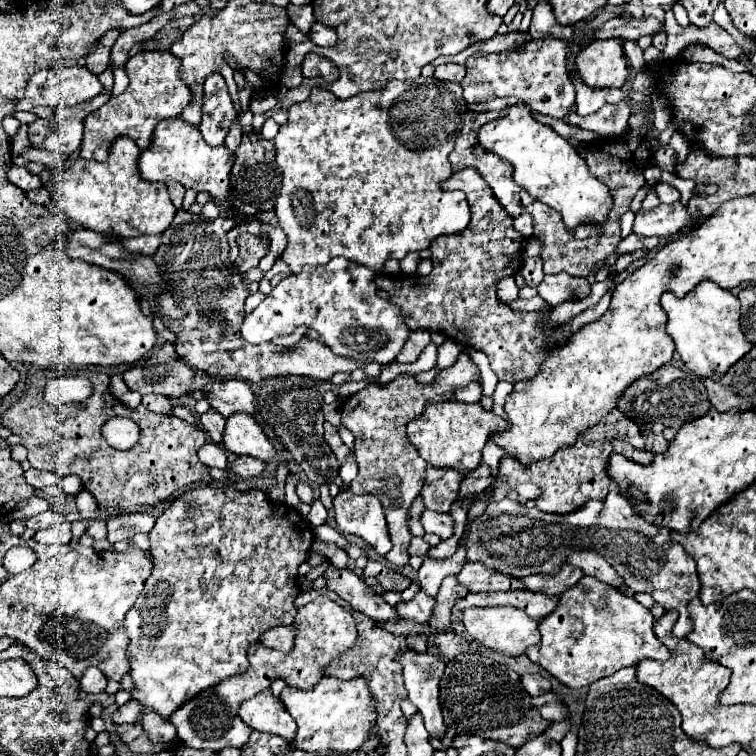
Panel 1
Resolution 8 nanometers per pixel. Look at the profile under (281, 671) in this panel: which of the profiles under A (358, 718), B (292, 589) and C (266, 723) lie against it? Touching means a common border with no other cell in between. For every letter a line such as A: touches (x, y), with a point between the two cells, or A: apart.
A: touches (305, 689)
B: touches (218, 681)
C: touches (242, 703)

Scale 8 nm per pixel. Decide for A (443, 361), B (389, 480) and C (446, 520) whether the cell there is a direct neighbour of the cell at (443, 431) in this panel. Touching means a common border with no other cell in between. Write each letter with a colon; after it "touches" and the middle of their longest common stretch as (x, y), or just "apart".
A: apart
B: touches (417, 417)
C: apart

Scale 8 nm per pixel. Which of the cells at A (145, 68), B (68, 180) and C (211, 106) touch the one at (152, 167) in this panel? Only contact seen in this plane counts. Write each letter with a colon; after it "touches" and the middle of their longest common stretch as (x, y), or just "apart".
A: touches (155, 127)
B: touches (141, 175)
C: touches (206, 141)

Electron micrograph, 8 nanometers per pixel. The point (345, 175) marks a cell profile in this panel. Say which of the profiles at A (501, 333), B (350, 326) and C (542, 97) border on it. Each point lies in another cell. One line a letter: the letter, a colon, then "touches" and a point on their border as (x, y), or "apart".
A: touches (468, 208)
B: touches (336, 257)
C: touches (462, 93)

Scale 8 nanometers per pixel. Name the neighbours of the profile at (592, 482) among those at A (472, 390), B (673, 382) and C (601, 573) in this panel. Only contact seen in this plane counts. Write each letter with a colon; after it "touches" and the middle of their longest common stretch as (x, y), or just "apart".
A: apart
B: touches (627, 416)
C: apart

